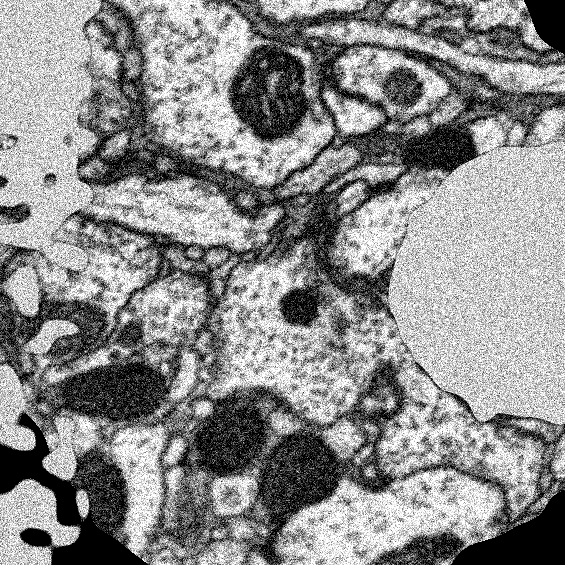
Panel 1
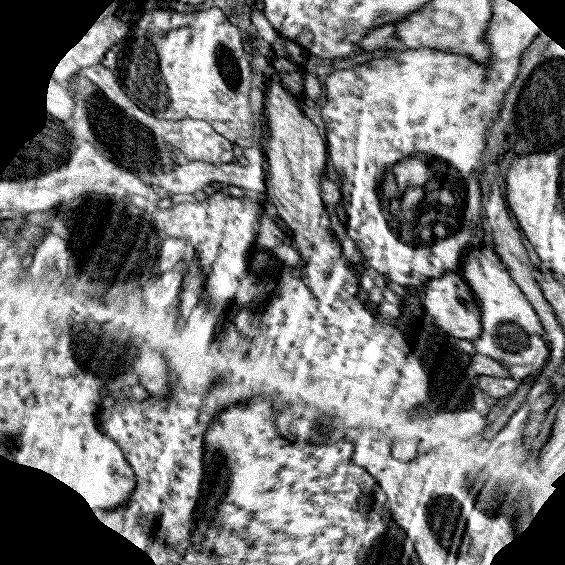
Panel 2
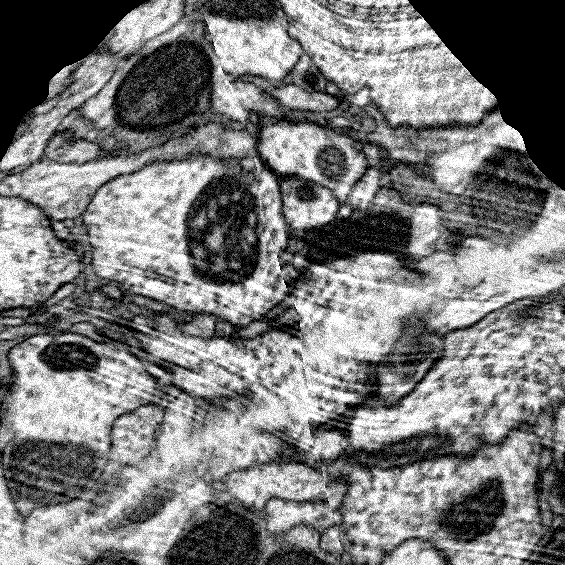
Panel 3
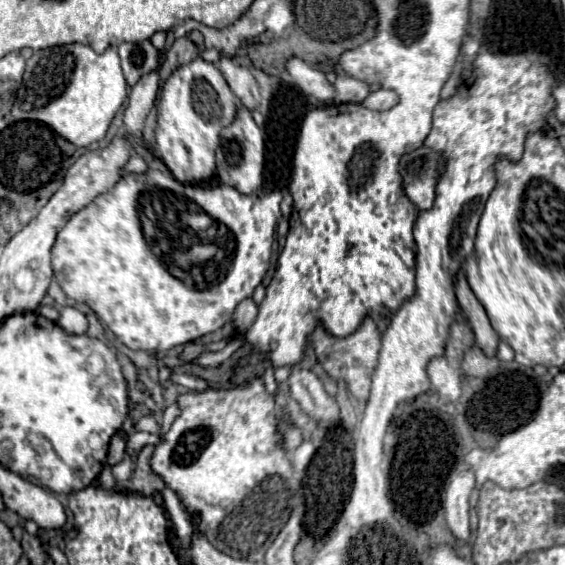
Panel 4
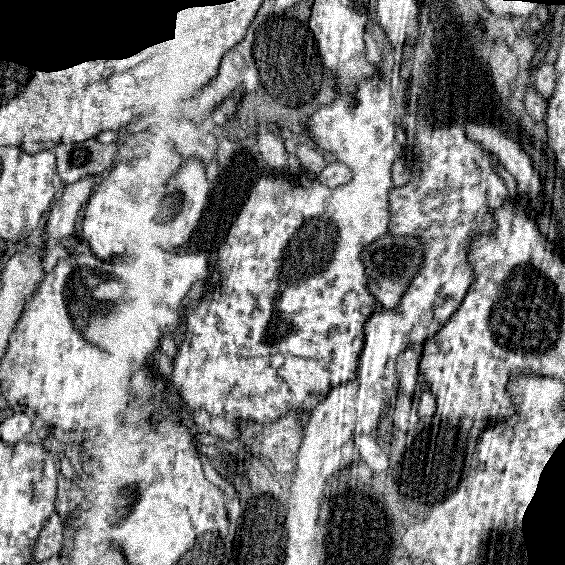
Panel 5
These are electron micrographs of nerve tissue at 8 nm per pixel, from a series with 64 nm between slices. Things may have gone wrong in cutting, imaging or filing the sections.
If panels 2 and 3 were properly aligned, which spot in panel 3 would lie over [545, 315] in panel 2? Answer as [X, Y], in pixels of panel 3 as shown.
[319, 123]

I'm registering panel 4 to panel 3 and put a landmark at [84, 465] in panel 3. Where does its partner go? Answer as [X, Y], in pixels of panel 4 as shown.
[272, 490]

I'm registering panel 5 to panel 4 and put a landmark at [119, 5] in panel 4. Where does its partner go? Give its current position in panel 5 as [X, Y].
[55, 112]

